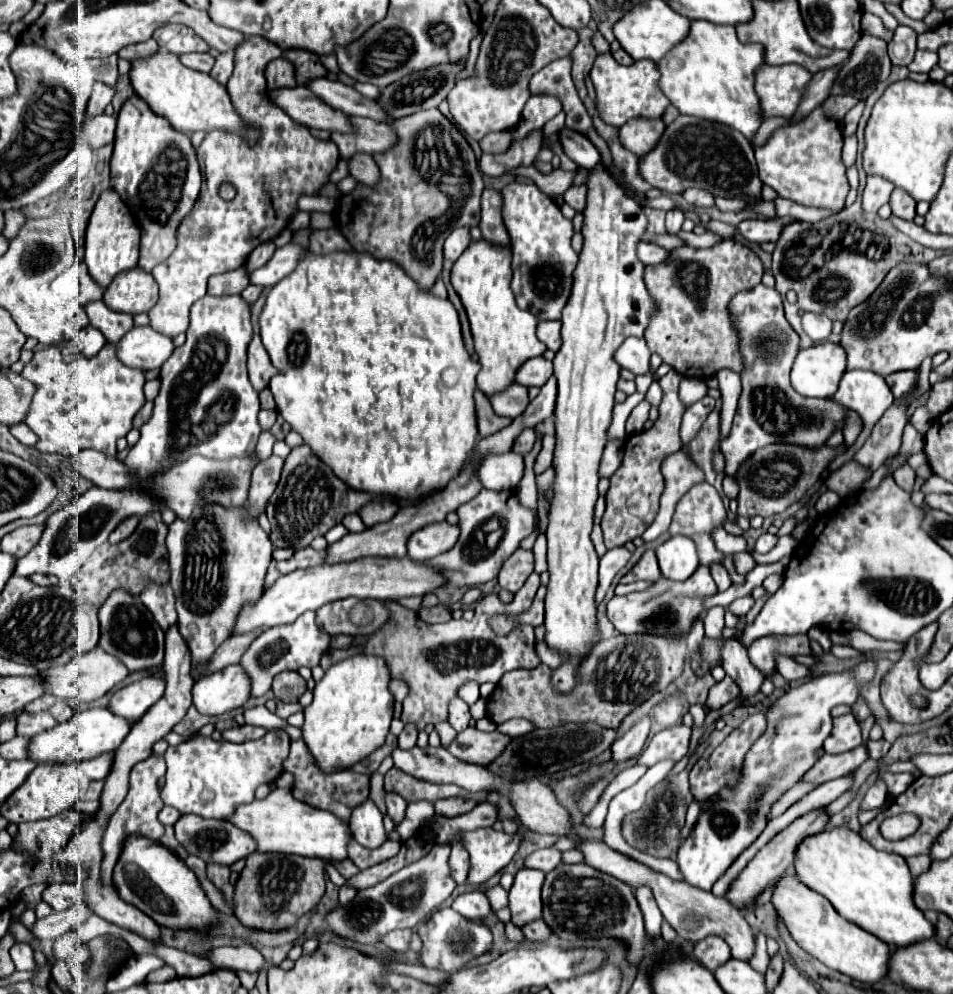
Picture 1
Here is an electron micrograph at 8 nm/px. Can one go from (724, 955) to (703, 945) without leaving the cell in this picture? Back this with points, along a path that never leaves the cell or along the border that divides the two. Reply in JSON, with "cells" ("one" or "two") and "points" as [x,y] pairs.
{"cells":"one","points":[[700,951]]}

